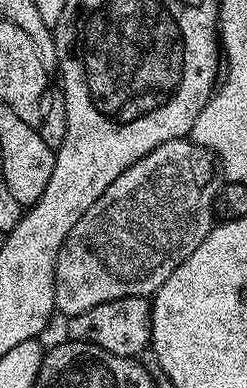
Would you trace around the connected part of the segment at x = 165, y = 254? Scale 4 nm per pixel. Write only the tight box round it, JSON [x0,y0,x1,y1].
[56,137,222,317]

